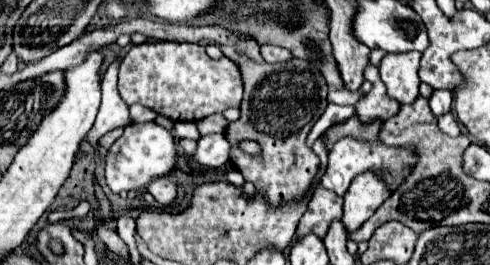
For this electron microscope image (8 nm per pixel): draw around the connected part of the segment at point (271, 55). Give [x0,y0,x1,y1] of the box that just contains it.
[260,46,292,64]

